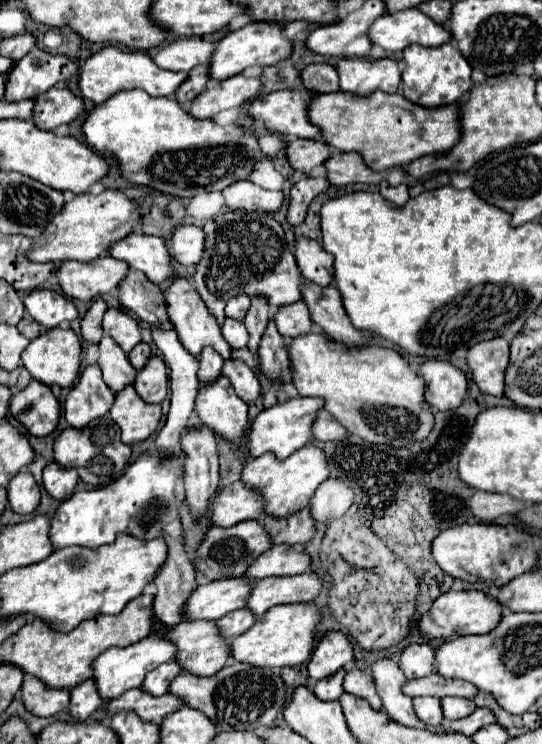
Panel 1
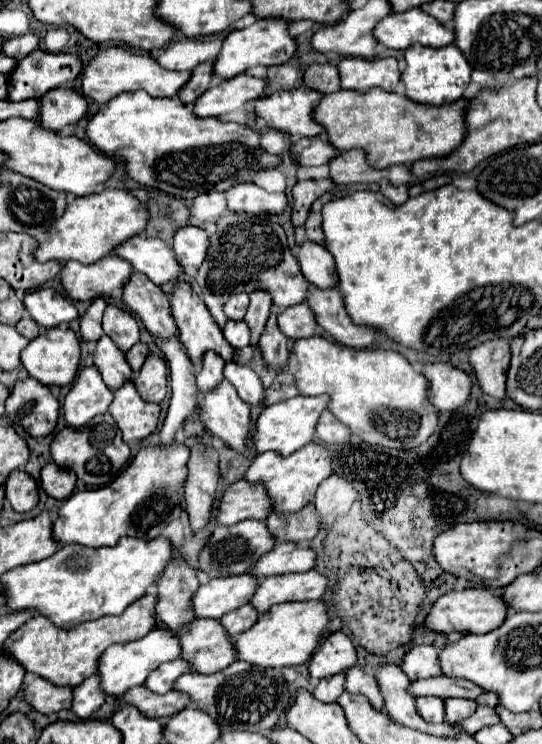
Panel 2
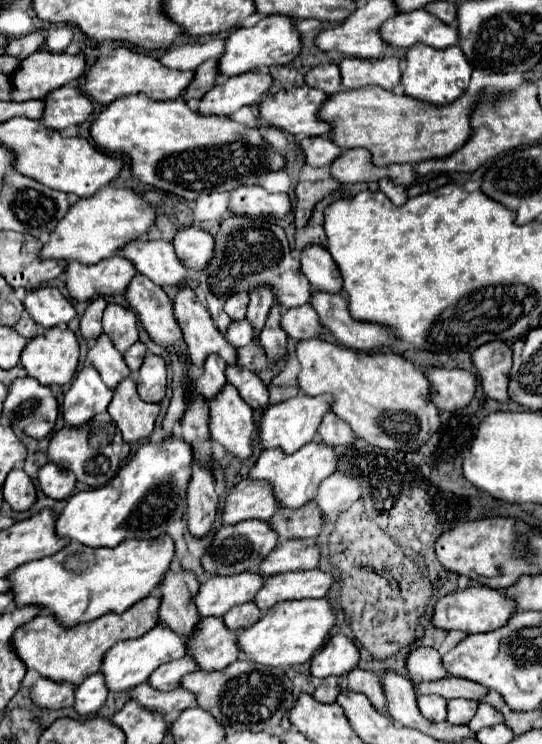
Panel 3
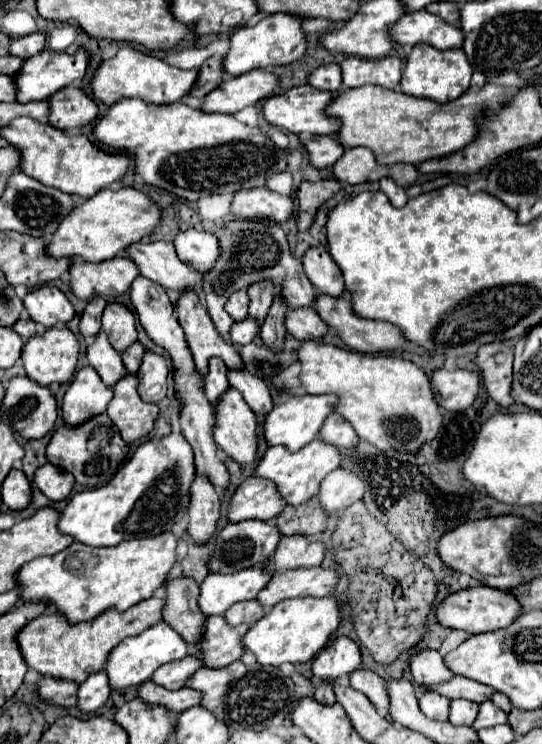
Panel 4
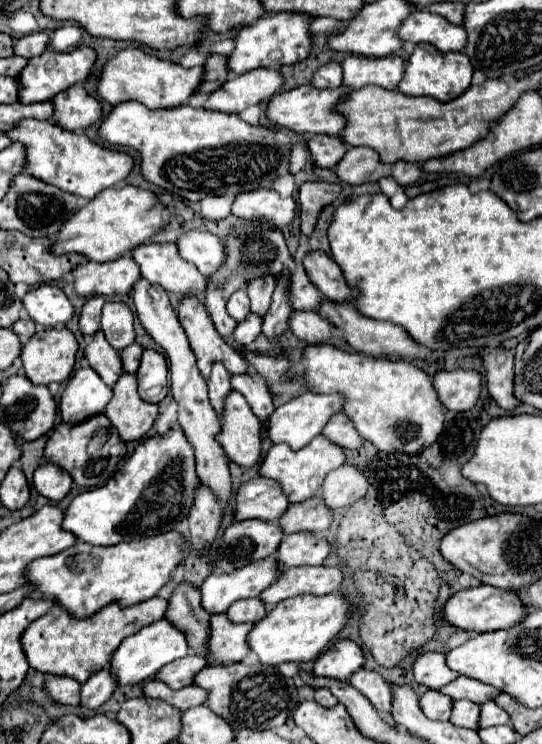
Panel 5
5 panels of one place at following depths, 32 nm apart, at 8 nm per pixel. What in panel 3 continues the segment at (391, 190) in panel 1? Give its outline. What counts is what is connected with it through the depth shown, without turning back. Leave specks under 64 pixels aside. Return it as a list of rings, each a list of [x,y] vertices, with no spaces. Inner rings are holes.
[[[386,178],[380,180],[378,184],[380,184],[380,190],[390,198],[392,204],[402,206],[402,204],[408,200],[408,196],[406,196],[406,188],[404,188],[404,186],[396,186],[396,184],[392,184],[392,182],[386,180]]]

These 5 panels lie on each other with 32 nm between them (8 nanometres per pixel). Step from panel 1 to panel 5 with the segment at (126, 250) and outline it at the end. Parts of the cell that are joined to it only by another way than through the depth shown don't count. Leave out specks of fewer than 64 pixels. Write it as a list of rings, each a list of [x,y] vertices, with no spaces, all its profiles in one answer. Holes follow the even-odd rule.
[[[150,242],[132,248],[132,258],[140,266],[140,272],[152,284],[160,284],[166,292],[174,292],[180,296],[194,294],[204,290],[206,278],[198,272],[194,264],[180,260],[174,244]]]

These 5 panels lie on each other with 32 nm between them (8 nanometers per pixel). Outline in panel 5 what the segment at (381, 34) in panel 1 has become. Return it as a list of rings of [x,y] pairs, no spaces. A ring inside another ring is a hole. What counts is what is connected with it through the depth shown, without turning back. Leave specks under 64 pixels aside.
[[[414,10],[400,26],[398,38],[412,44],[432,44],[440,52],[460,52],[466,44],[466,34],[462,26],[448,24],[442,16],[436,16],[428,10]]]

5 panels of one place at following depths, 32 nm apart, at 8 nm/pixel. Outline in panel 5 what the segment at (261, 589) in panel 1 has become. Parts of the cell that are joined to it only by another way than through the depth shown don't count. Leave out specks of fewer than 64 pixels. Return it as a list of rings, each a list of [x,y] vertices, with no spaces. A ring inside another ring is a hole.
[[[312,566],[312,568],[290,568],[288,572],[280,572],[280,576],[270,584],[262,594],[260,600],[268,604],[278,604],[286,598],[314,594],[324,596],[334,592],[342,582],[342,572],[338,568],[326,566]]]

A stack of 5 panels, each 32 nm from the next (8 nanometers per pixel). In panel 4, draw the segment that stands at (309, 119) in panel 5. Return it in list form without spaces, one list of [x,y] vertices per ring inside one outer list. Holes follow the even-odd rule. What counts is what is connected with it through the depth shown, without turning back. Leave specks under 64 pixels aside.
[[[308,84],[290,88],[284,94],[274,94],[266,98],[262,104],[262,114],[270,124],[278,128],[286,128],[292,134],[330,134],[332,136],[332,132],[336,132],[336,120],[324,120],[324,104],[328,104],[332,96],[336,96],[336,92],[320,92],[318,88],[312,88]]]

